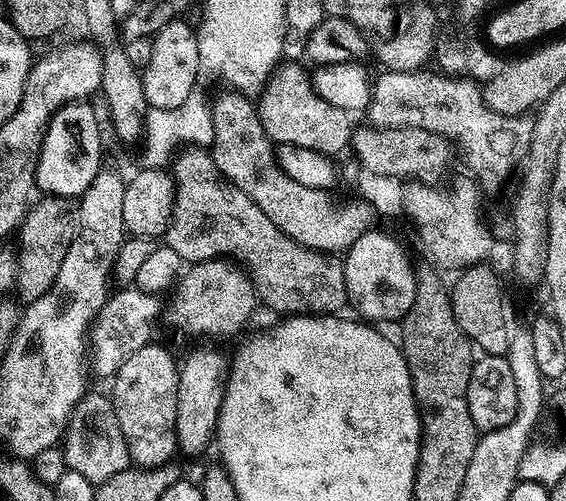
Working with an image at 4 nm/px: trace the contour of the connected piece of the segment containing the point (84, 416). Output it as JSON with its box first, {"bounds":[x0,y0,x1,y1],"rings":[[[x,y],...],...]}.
{"bounds":[62,392,129,484],"rings":[[[88,392],[80,399],[74,412],[68,417],[67,427],[62,435],[62,449],[68,469],[86,476],[86,480],[93,484],[110,480],[110,476],[118,476],[118,472],[129,469],[126,436],[122,436],[118,416],[107,393]]]}

